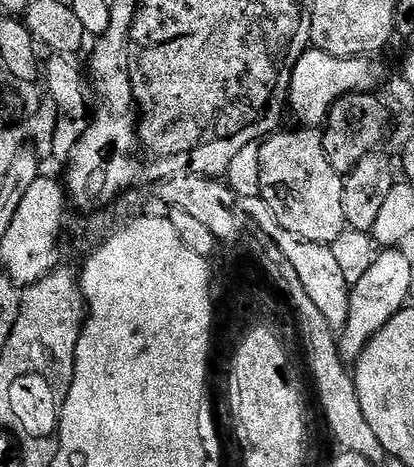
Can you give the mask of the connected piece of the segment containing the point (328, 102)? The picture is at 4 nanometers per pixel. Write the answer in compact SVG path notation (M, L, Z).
M310 47L293 67L293 81L289 87L289 104L297 115L296 123L301 126L324 125L329 119L329 111L340 96L350 96L353 92L372 93L377 90L373 88L380 86L385 68L381 64L372 64L373 62L368 56L339 58Z

